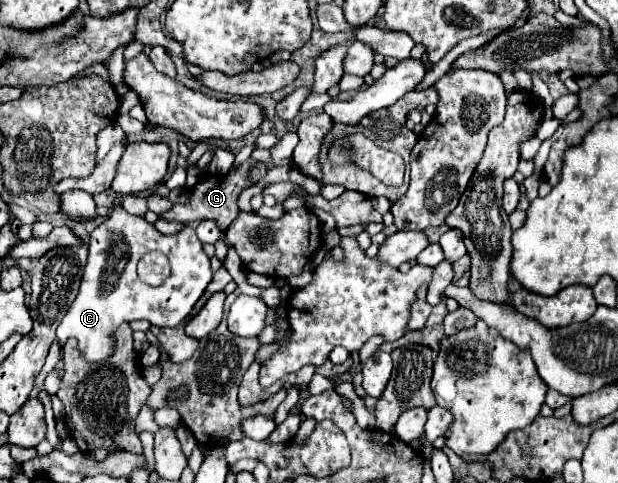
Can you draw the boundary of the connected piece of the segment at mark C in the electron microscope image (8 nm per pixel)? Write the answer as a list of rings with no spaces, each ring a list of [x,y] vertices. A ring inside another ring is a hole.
[[[116,203],[114,213],[92,231],[90,257],[82,273],[80,291],[58,325],[58,341],[64,345],[70,337],[76,337],[82,355],[90,363],[98,363],[112,355],[112,333],[120,323],[146,319],[158,327],[176,327],[192,311],[210,281],[210,259],[202,251],[202,243],[192,227],[184,227],[176,235],[162,235],[144,217],[130,215]],[[150,251],[160,251],[170,263],[170,275],[156,287],[144,283],[136,271],[140,259]],[[104,274],[110,274],[110,287],[104,287]]]

